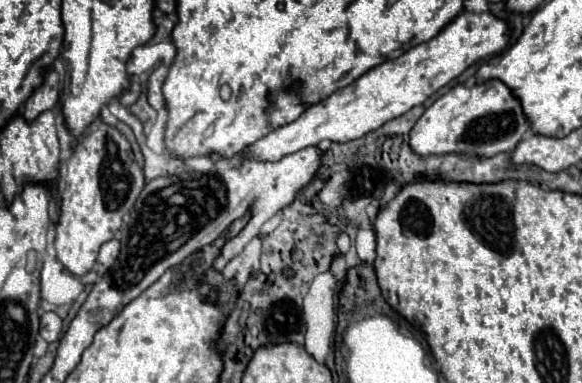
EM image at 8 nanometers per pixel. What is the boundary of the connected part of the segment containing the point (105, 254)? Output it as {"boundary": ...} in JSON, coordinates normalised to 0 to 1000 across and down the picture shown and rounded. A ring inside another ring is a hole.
{"boundary":[[[191,624],[191,629],[184,629],[184,634],[177,634],[174,640],[174,650],[170,650],[170,671],[167,671],[167,713],[180,713],[194,687],[198,687],[198,676],[201,676],[201,666],[204,666],[204,629],[201,624]]]}

